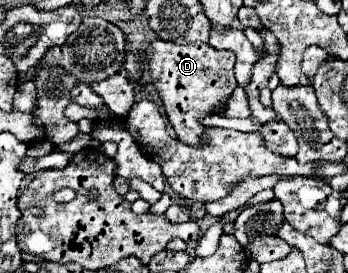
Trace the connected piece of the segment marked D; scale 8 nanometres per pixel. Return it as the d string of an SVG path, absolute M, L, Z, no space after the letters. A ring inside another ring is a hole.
M161 39L149 41L145 49L149 49L149 75L163 105L167 107L169 123L175 125L175 133L183 143L197 147L205 131L199 119L219 111L225 99L237 87L233 75L235 55L231 51L217 51L209 43L177 45Z

